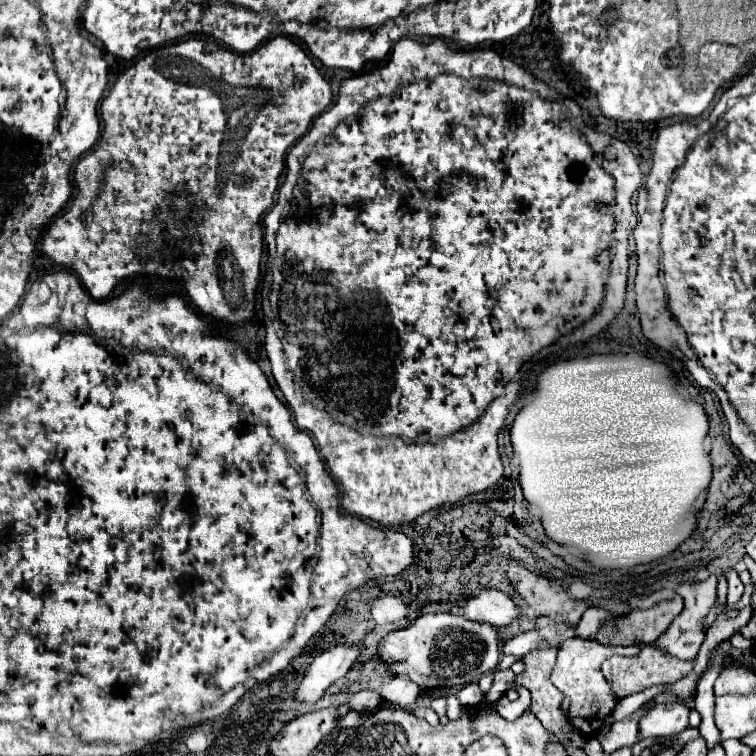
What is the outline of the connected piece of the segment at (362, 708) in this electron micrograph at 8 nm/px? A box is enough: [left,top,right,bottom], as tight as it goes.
[350,691,380,715]

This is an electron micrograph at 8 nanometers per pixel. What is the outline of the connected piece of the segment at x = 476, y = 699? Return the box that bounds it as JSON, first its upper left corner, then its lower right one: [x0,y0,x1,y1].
[458,683,484,707]

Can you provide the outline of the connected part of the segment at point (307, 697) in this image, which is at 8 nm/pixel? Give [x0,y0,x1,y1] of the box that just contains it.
[296,643,360,703]

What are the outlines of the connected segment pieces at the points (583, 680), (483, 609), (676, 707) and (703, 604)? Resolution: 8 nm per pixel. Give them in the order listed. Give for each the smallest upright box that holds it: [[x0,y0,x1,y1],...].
[[550,637,640,737],[462,589,518,627],[640,703,690,737],[654,575,716,661]]

